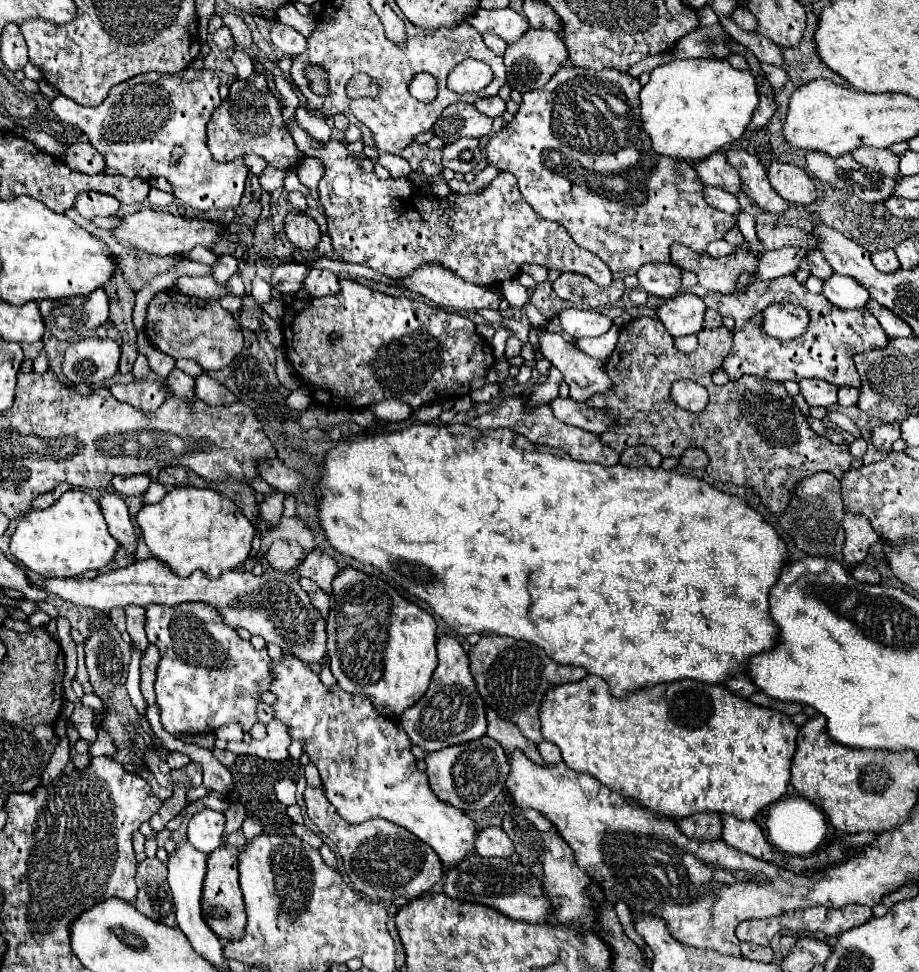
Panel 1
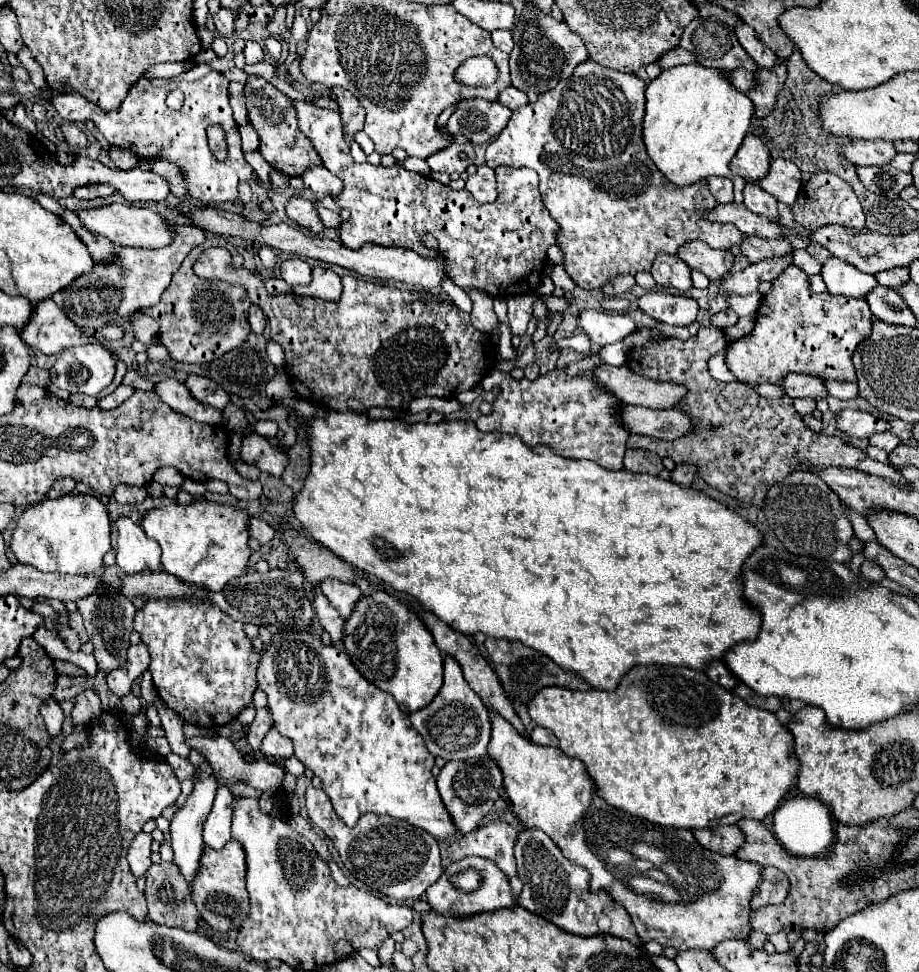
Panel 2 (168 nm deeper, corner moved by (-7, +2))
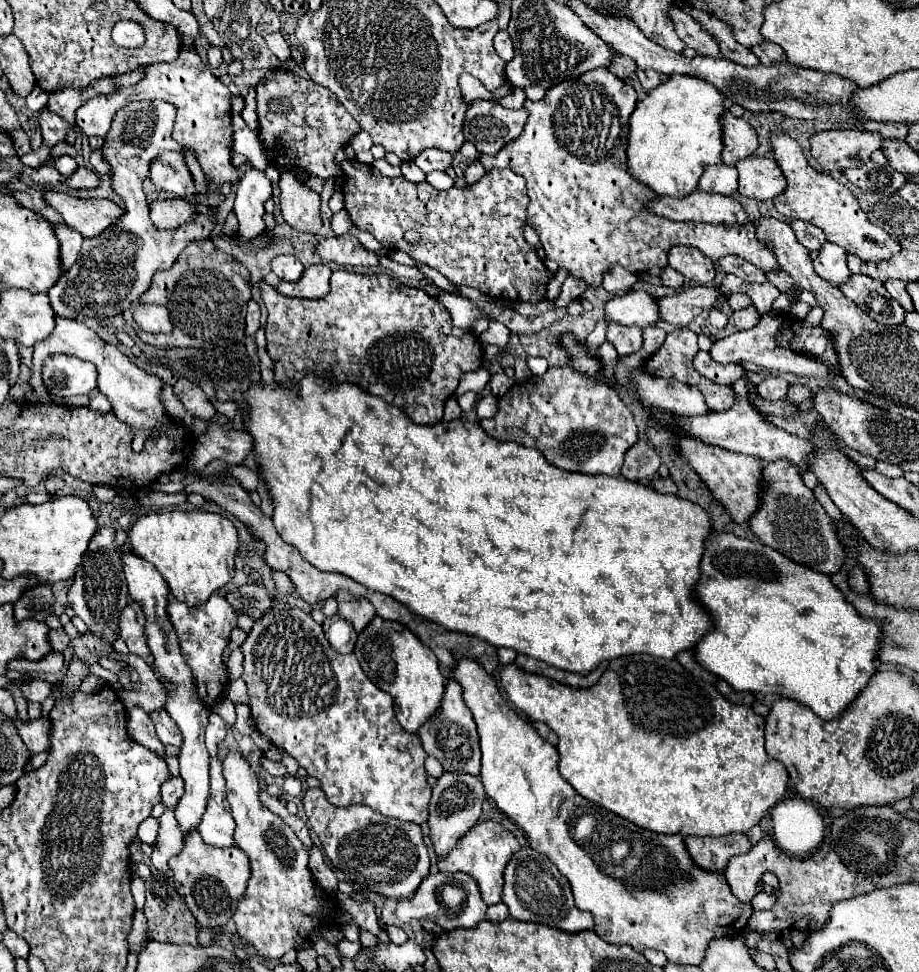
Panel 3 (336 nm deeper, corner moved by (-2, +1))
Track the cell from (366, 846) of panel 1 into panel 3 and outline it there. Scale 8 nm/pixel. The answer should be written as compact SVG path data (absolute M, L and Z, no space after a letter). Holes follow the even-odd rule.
M322 789L304 793L306 817L318 835L330 863L346 875L358 891L374 891L384 897L412 897L420 881L430 873L428 849L422 841L420 827L392 817L384 817L366 805L332 805Z

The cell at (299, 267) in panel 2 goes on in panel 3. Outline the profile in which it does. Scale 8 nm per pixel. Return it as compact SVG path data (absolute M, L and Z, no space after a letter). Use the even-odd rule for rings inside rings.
M278 255L272 259L272 271L282 281L298 281L302 277L304 265L294 255Z

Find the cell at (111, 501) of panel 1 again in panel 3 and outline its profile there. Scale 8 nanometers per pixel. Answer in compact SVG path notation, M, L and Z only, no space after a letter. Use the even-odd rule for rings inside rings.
M134 553L122 555L122 563L124 563L126 581L128 581L128 593L132 595L132 599L136 603L142 605L142 611L146 615L144 635L146 635L148 647L150 647L152 657L154 657L154 661L150 663L150 669L154 671L154 675L162 683L162 687L166 689L166 705L164 705L164 709L170 713L170 717L180 727L182 739L184 739L178 759L180 759L180 775L184 779L186 791L184 791L182 799L180 799L180 803L176 805L174 813L176 813L176 821L180 823L182 833L186 835L188 831L196 829L196 825L200 823L200 817L202 817L202 813L206 809L210 775L208 775L208 751L206 751L206 745L204 745L204 729L206 729L210 711L200 701L200 697L196 693L192 671L190 671L188 663L182 657L180 643L178 643L176 631L172 627L168 609L166 609L168 607L168 593L170 593L166 581L160 577L160 573L158 573L158 569L154 565L150 565L148 561L136 557Z

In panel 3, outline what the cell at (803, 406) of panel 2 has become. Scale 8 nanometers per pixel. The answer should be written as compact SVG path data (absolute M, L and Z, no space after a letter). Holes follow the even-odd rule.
M790 383L788 385L788 395L786 395L788 401L800 405L802 401L806 401L810 397L812 397L812 391L808 389L808 385L802 385L802 383Z

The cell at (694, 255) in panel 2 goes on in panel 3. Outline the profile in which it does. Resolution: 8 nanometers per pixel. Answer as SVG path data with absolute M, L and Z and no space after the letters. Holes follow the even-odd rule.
M674 245L668 253L668 265L696 285L706 285L716 277L714 263L696 247Z

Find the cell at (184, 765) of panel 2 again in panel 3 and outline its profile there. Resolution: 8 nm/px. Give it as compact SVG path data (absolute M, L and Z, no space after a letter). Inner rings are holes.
M170 777L162 785L162 805L168 807L168 809L176 809L182 793L184 793L184 781L182 781L182 777Z

